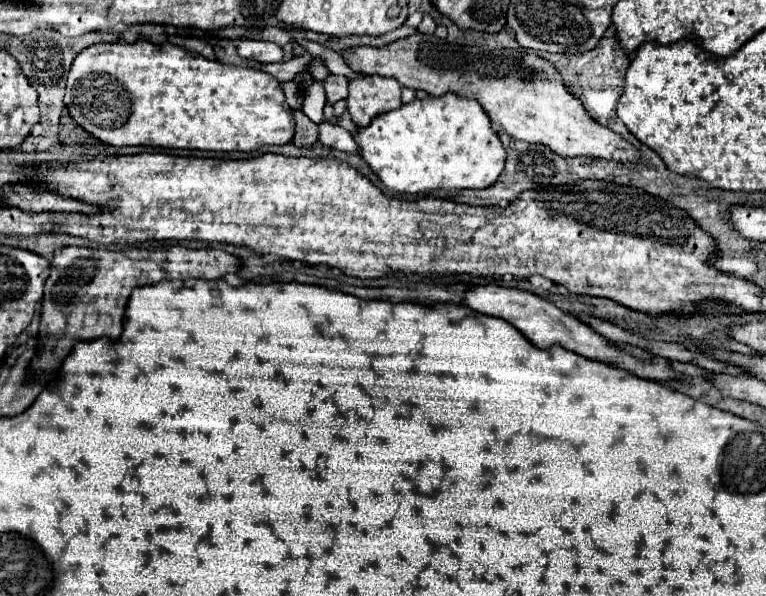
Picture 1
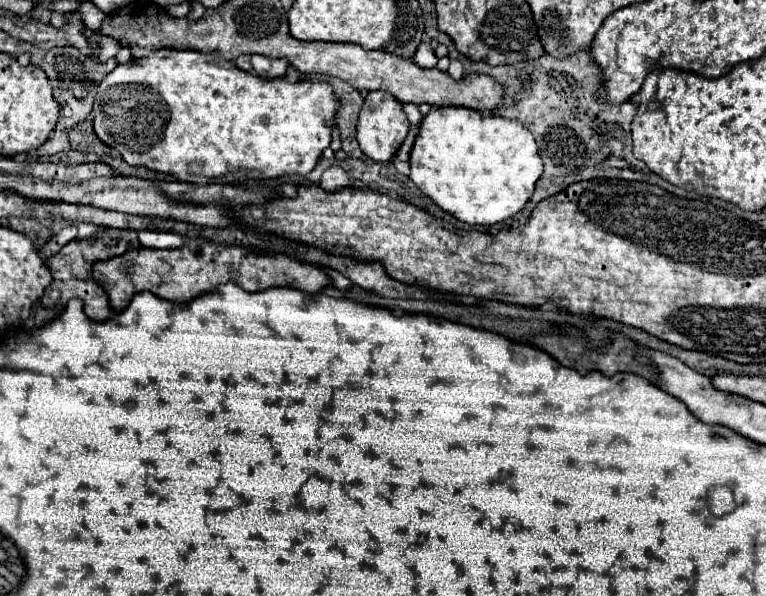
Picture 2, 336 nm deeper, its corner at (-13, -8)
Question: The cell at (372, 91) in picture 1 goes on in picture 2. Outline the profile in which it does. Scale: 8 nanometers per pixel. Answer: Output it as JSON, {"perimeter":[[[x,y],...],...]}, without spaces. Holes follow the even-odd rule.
{"perimeter":[[[371,91],[365,99],[365,105],[359,115],[359,125],[357,125],[357,141],[361,151],[377,163],[389,163],[399,151],[399,147],[403,145],[403,139],[407,137],[407,133],[409,133],[409,121],[403,113],[403,105],[393,101],[391,93]]]}

